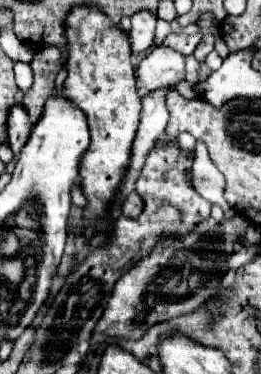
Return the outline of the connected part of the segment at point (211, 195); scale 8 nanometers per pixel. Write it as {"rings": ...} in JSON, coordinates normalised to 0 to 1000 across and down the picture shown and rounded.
{"rings":[[[751,380],[751,422],[743,422],[743,444],[736,444],[736,492],[766,524],[782,524],[805,540],[828,540],[858,561],[866,588],[904,578],[889,551],[858,535],[858,476],[805,433],[782,380]]]}

